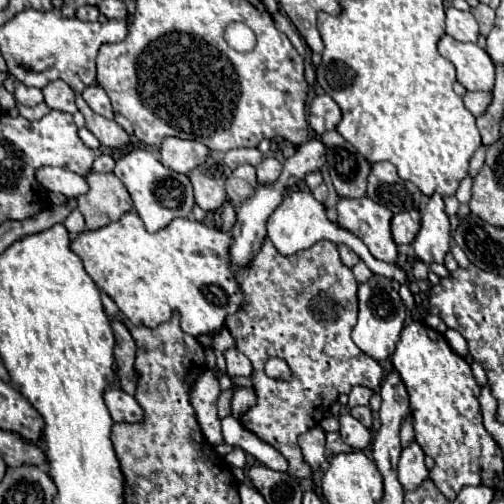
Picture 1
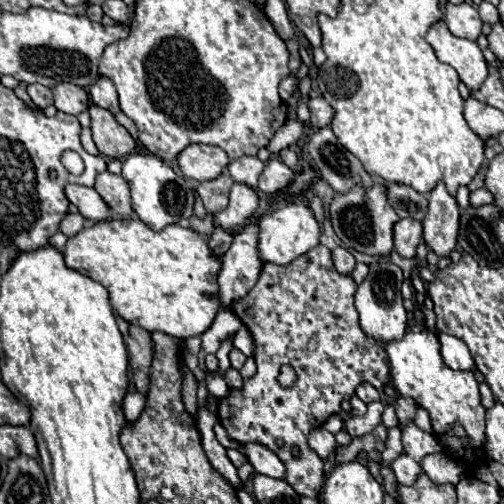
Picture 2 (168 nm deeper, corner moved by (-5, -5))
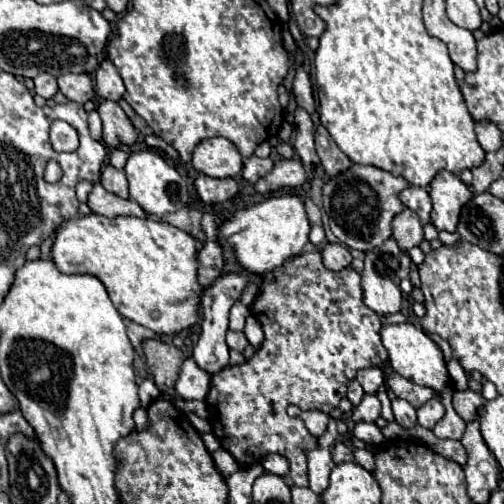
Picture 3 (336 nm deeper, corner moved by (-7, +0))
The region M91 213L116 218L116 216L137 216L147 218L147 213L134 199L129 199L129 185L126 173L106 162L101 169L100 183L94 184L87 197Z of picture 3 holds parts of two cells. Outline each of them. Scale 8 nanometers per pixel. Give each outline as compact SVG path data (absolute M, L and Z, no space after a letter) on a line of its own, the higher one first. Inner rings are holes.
M108 162L101 169L101 180L99 184L102 184L108 192L116 194L120 198L129 199L129 185L126 173L123 170L114 168Z
M94 184L87 197L91 213L116 218L116 216L137 216L147 218L147 213L134 199L124 199L105 190L102 184Z

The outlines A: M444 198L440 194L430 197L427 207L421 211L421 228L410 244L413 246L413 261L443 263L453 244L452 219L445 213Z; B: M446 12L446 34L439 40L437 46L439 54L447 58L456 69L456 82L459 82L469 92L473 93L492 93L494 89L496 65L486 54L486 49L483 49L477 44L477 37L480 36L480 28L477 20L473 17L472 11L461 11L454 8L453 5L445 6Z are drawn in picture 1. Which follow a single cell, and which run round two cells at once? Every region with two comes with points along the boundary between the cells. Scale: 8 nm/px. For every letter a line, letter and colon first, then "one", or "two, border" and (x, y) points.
A: one
B: two, border (446, 34), (459, 41), (476, 43)

